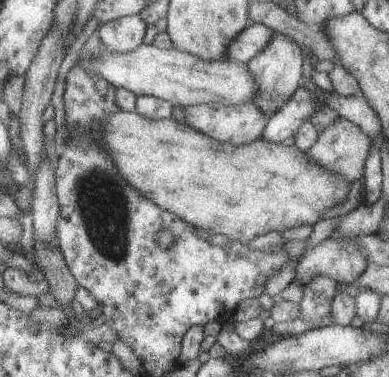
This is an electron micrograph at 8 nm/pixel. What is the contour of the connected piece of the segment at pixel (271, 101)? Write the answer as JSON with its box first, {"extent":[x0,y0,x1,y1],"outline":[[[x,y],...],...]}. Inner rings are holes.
{"extent":[247,33,304,113],"outline":[[[276,33],[272,41],[252,57],[247,63],[250,75],[256,79],[256,95],[252,103],[262,109],[262,113],[270,113],[274,109],[279,110],[286,103],[300,85],[302,85],[302,61],[304,61],[303,49],[296,41],[290,39],[284,33]]]}

